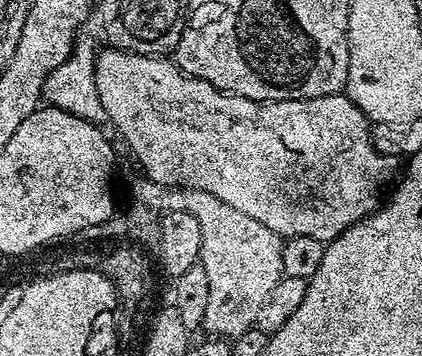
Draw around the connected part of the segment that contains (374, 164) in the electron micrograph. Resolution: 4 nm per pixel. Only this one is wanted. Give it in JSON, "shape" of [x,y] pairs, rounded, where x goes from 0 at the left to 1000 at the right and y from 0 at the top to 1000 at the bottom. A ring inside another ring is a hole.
{"shape":[[[270,135],[251,138],[230,152],[225,177],[225,222],[230,253],[242,275],[246,317],[258,331],[263,326],[275,360],[282,362],[284,382],[301,396],[303,416],[320,430],[322,449],[339,463],[336,486],[372,517],[445,522],[460,534],[495,539],[514,551],[514,562],[533,562],[533,573],[552,573],[562,596],[581,596],[581,607],[600,607],[600,618],[628,629],[628,640],[637,640],[673,674],[694,663],[742,663],[742,674],[768,685],[787,680],[810,646],[827,640],[851,615],[870,610],[900,576],[898,542],[908,531],[910,537],[919,531],[917,508],[924,506],[941,455],[938,447],[922,444],[915,433],[898,433],[893,416],[884,416],[882,346],[841,301],[836,281],[825,275],[820,261],[782,264],[758,275],[716,275],[713,281],[602,287],[559,264],[536,264],[533,256],[517,253],[512,242],[486,225],[448,213],[436,197],[424,194],[403,160],[318,152],[303,140]]]}

